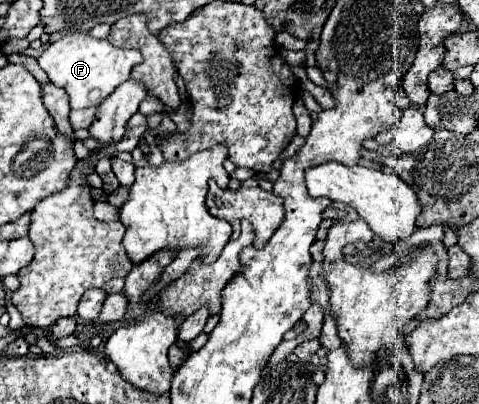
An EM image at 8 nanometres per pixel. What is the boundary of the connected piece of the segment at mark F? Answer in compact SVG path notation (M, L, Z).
M69 30L47 44L37 62L49 80L67 92L71 108L89 108L99 106L119 84L129 80L131 68L141 62L141 52L135 48L117 48L107 40L93 38L89 32Z

